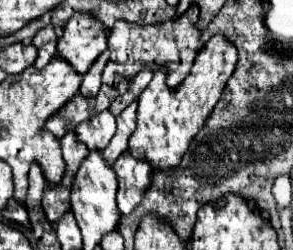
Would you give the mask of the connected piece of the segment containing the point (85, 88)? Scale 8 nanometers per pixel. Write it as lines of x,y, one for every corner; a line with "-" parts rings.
103,52
97,58
97,62
93,62
93,68
89,68
89,72
83,76
81,90
79,90
81,96
85,96
85,98
95,98
97,96
97,92
101,88
101,72
103,72
107,60
109,60
109,52

